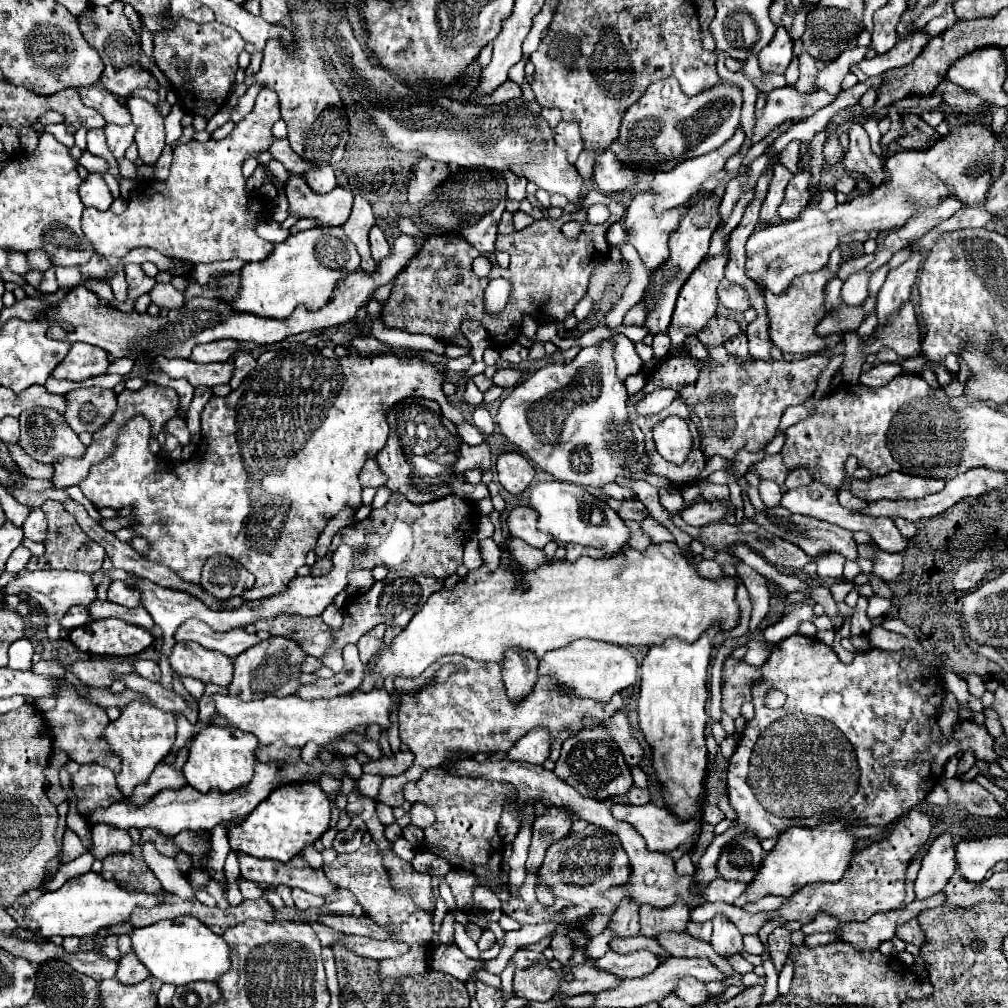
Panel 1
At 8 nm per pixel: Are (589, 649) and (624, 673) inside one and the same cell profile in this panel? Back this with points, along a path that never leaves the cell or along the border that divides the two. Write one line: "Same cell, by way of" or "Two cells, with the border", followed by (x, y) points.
Same cell, by way of (602, 672)

